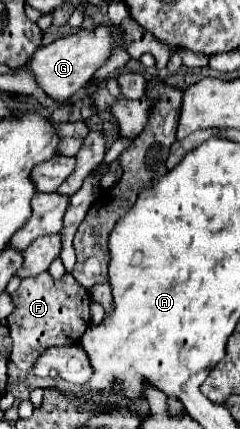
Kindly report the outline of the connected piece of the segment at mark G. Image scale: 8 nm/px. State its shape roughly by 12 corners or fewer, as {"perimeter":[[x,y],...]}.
{"perimeter":[[112,27],[40,47],[26,69],[54,101],[112,55]]}

